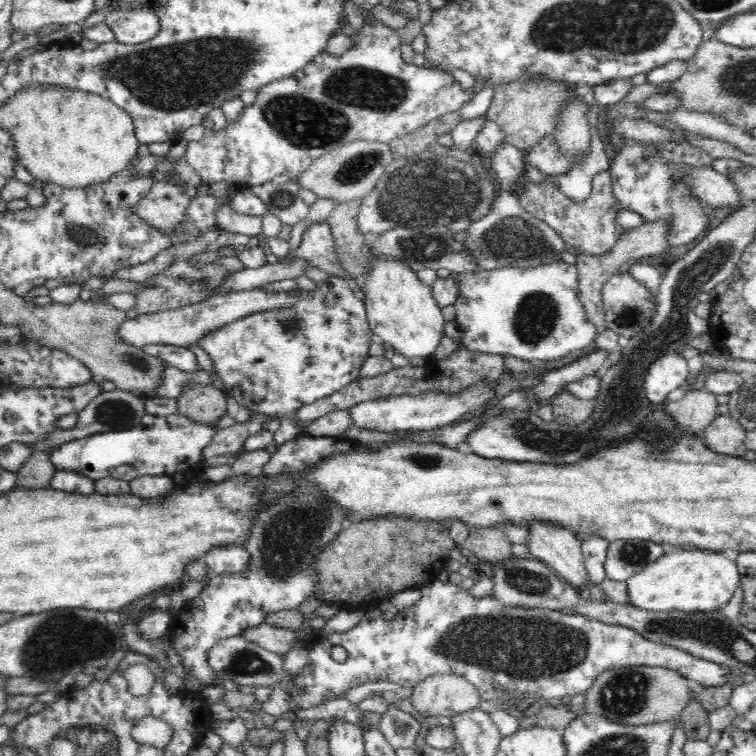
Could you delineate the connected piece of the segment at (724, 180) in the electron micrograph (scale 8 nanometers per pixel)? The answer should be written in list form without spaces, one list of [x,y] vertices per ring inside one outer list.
[[[692,168],[685,177],[686,183],[692,187],[692,193],[702,199],[707,208],[726,208],[726,206],[744,205],[736,183],[720,172],[710,168]]]

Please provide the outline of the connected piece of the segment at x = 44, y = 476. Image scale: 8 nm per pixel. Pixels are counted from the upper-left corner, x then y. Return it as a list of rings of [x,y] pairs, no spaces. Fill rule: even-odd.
[[[34,452],[31,457],[25,460],[21,469],[17,472],[17,486],[26,489],[48,489],[51,486],[51,480],[56,472],[56,467],[51,461],[51,452]]]

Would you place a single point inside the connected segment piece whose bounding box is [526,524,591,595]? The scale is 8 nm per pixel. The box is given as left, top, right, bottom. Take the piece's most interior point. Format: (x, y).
(559, 548)

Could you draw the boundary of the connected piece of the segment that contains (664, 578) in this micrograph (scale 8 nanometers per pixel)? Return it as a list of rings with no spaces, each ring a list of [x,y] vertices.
[[[675,547],[651,562],[642,572],[626,580],[630,604],[651,611],[710,612],[728,604],[734,590],[741,586],[737,563],[722,553],[703,552],[698,548]]]

